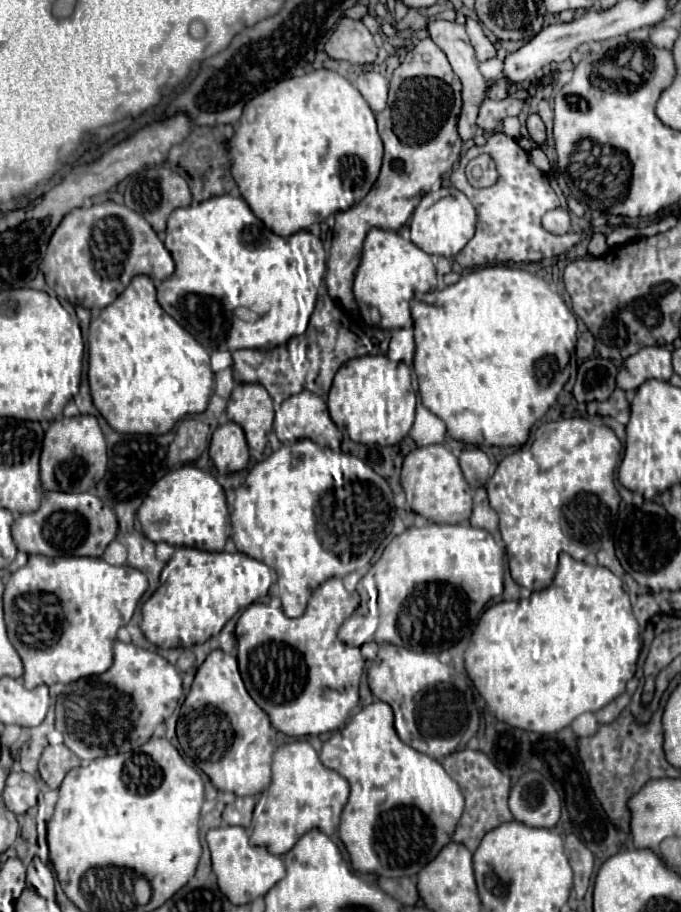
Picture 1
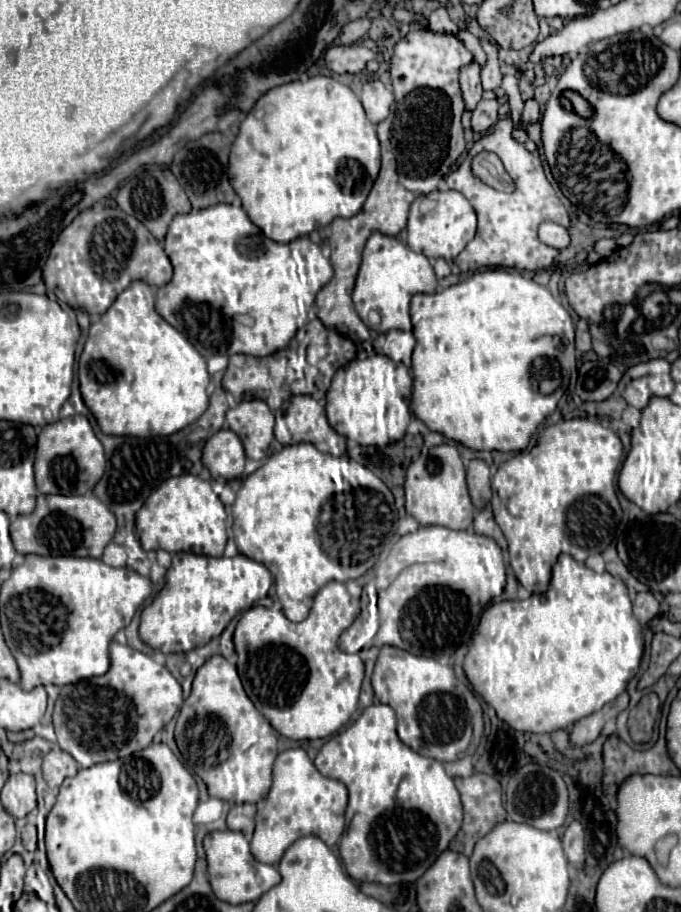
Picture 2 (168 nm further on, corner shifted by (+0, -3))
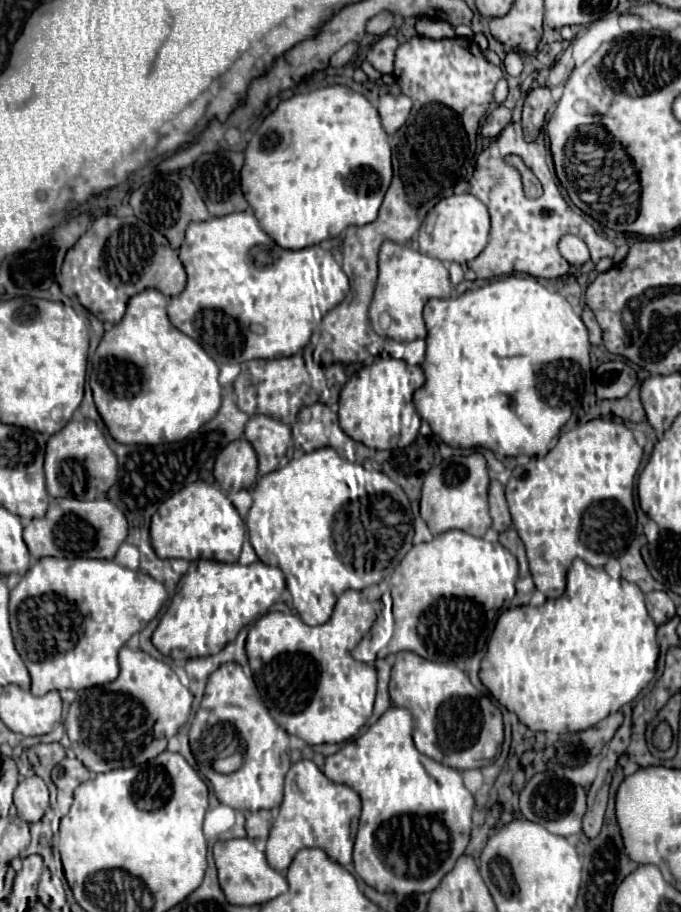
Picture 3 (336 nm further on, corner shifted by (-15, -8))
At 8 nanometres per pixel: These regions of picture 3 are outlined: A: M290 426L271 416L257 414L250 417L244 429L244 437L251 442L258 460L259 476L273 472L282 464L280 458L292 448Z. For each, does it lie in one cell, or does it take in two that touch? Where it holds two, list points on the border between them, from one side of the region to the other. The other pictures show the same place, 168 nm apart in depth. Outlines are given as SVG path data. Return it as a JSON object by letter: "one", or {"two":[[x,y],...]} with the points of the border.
{"A":"one"}

